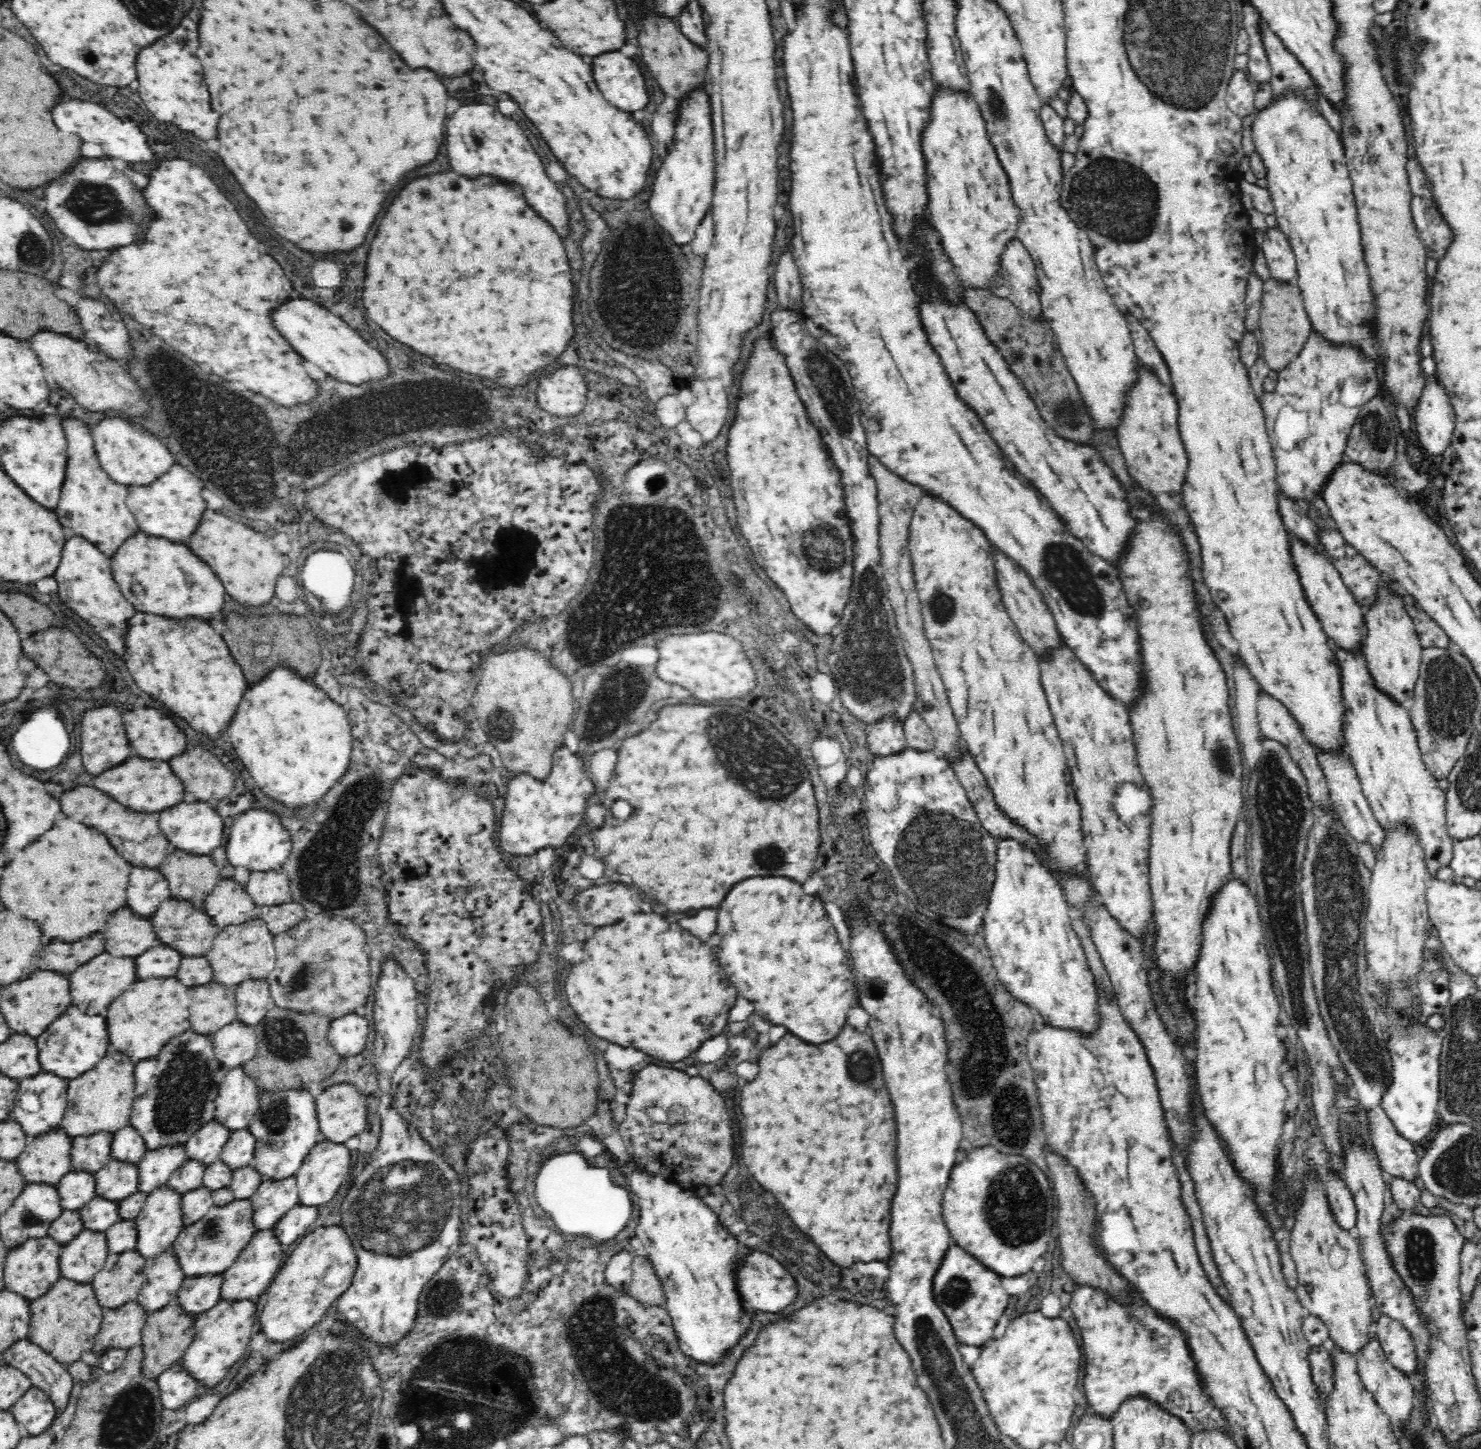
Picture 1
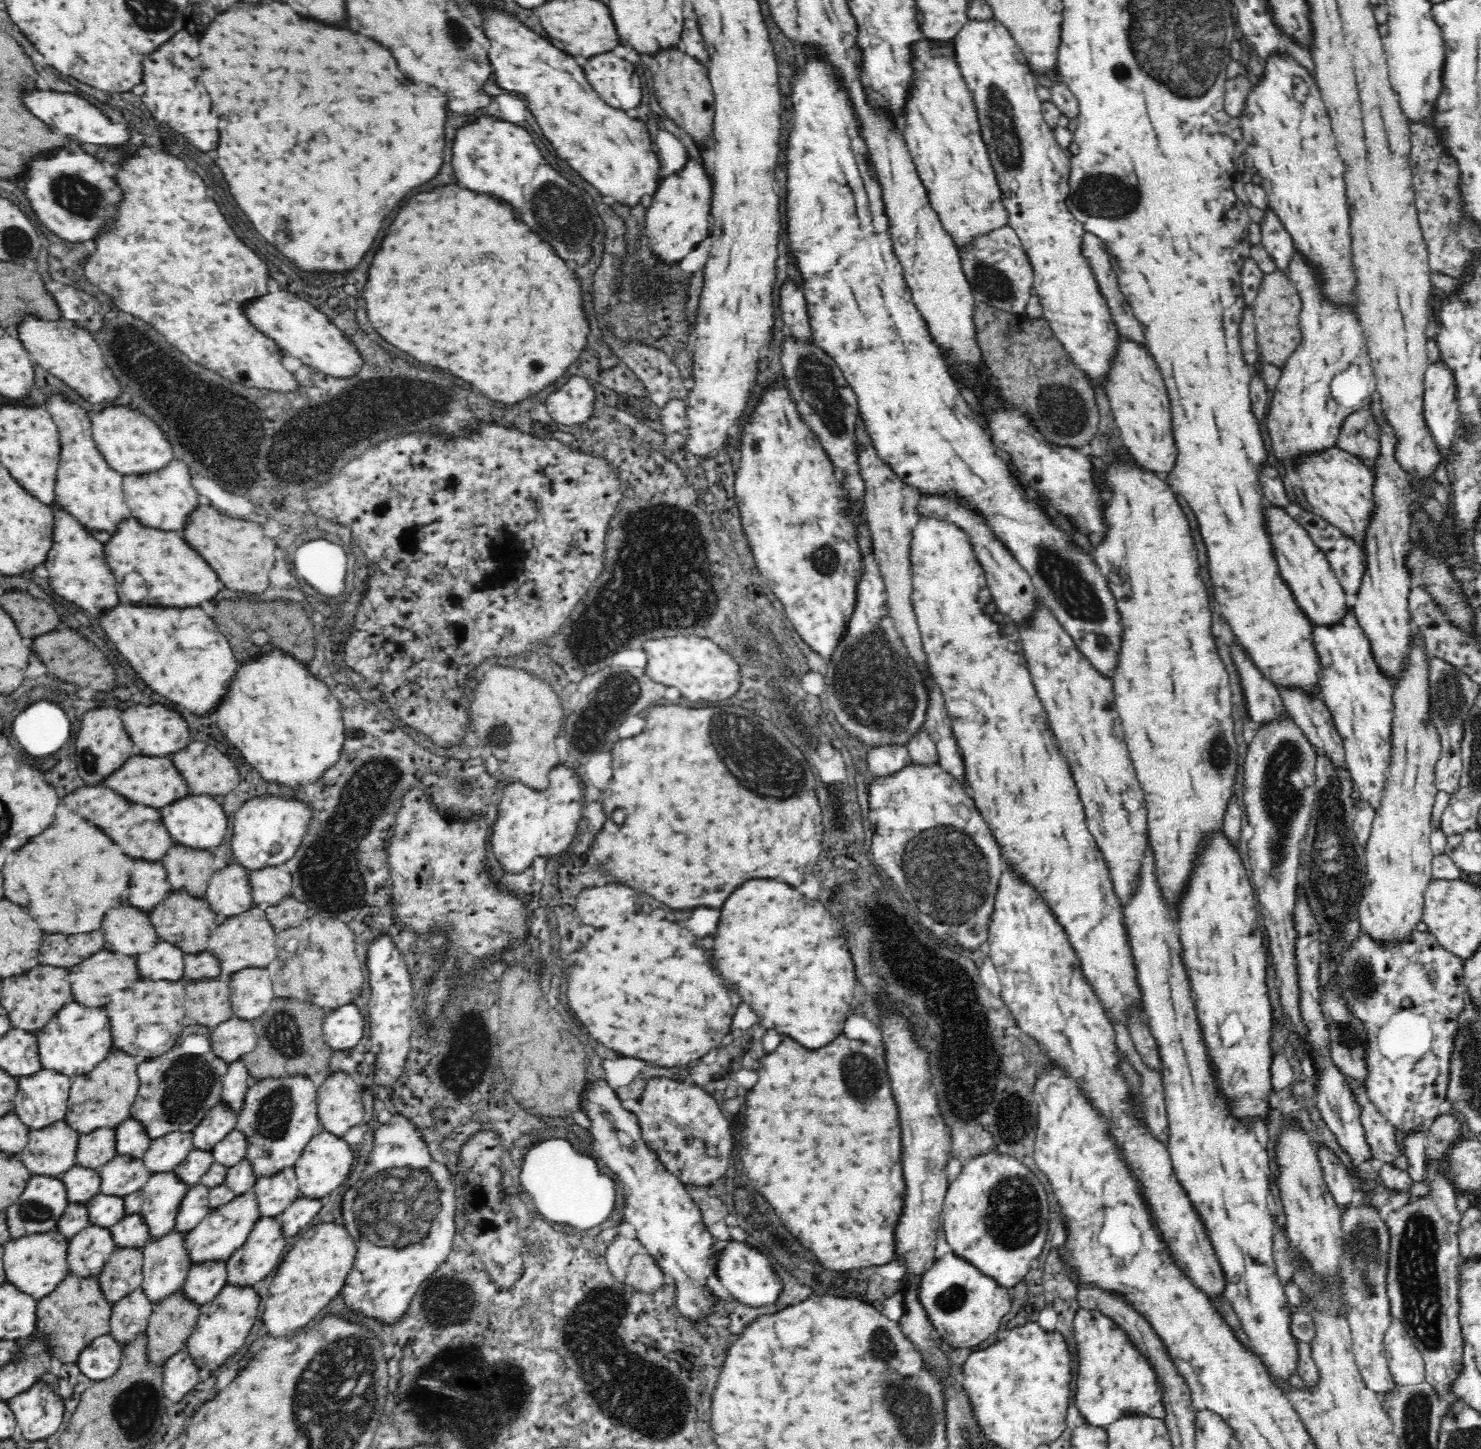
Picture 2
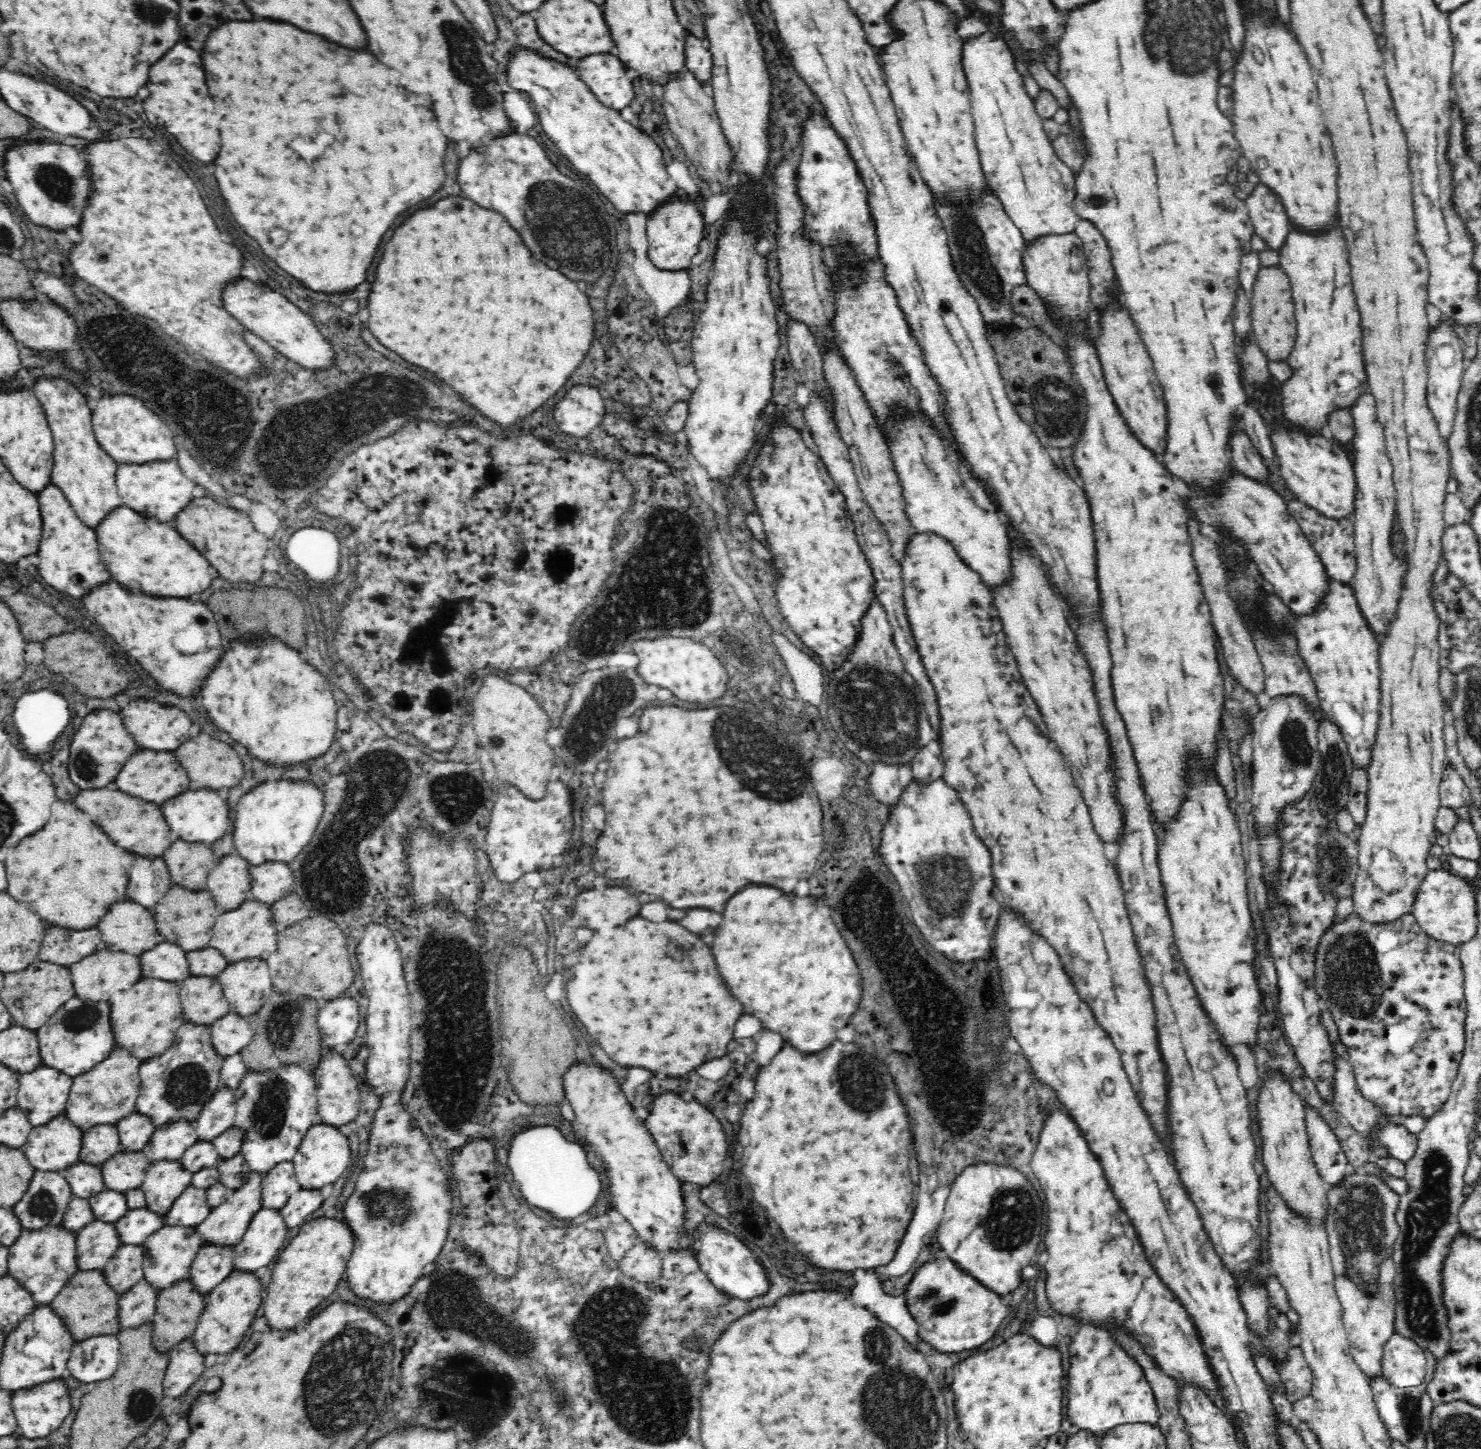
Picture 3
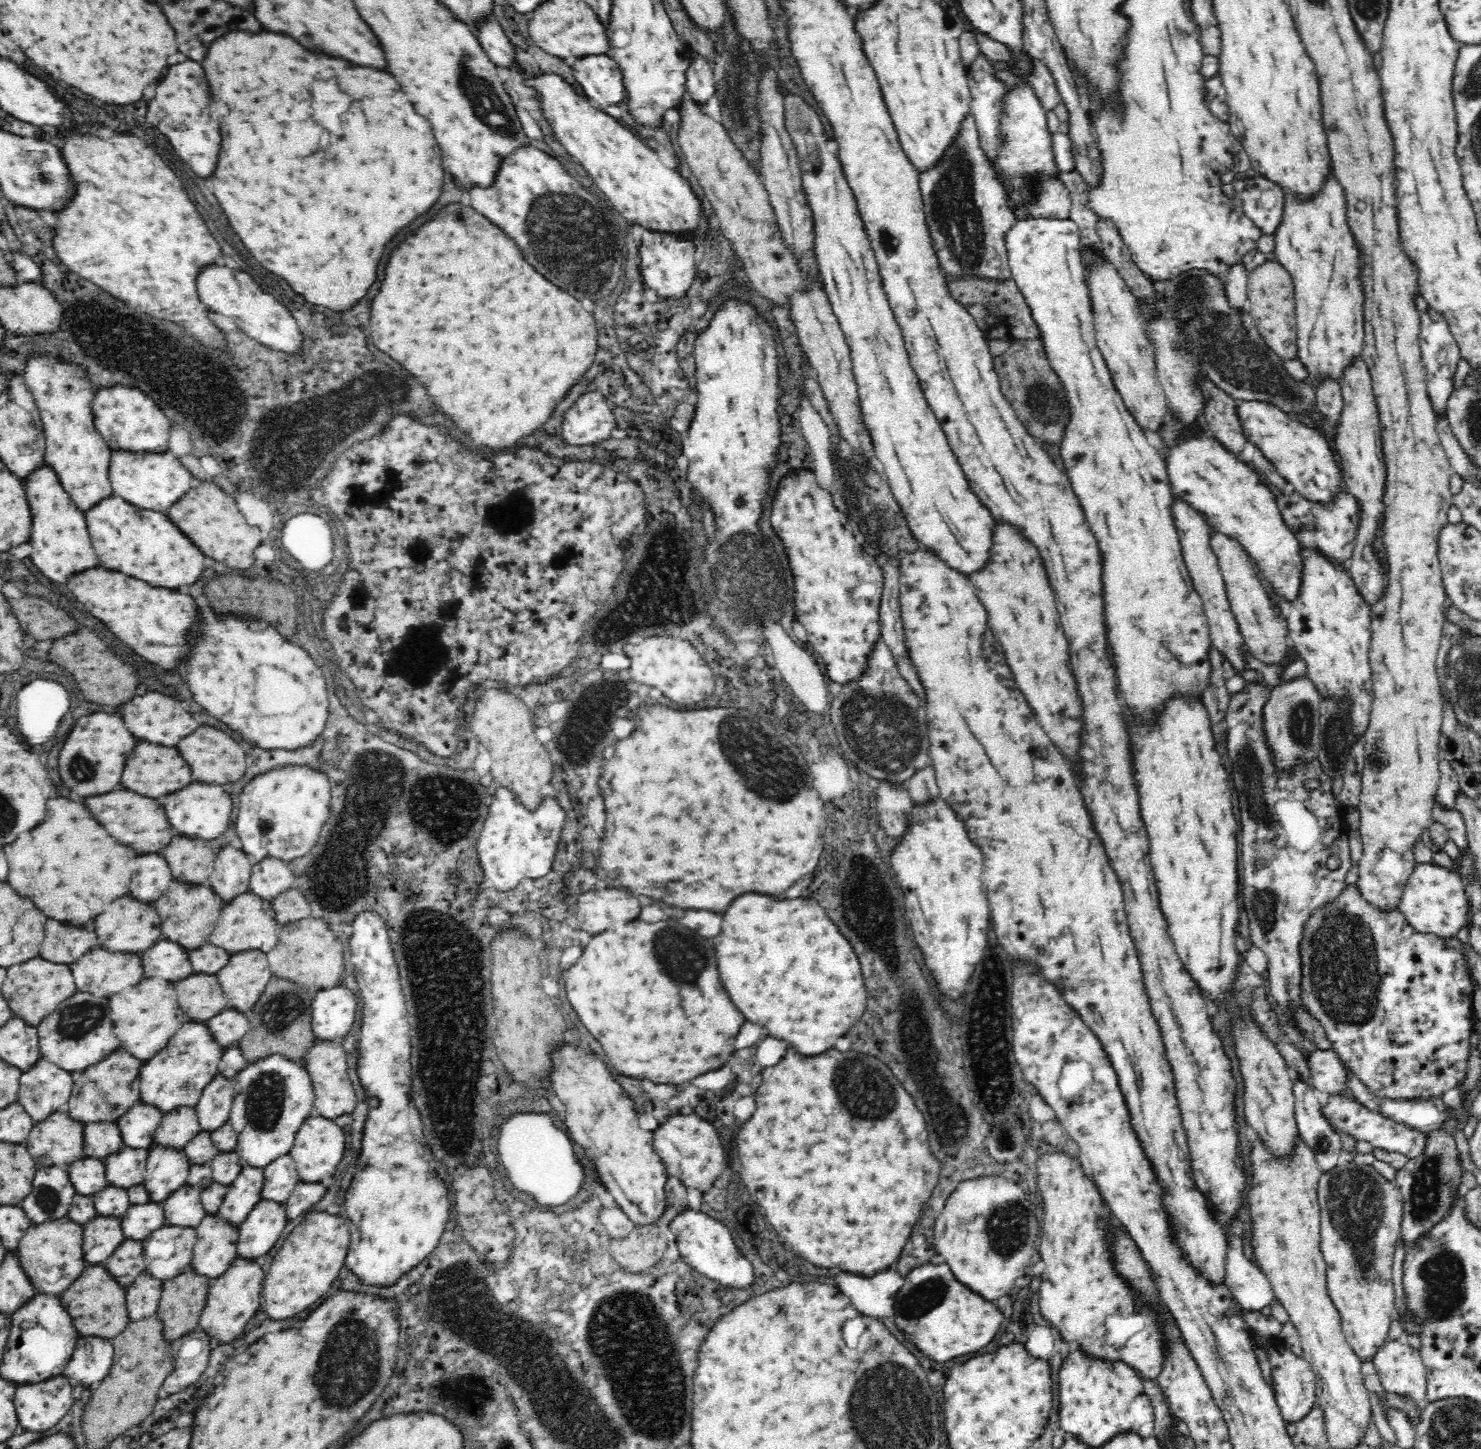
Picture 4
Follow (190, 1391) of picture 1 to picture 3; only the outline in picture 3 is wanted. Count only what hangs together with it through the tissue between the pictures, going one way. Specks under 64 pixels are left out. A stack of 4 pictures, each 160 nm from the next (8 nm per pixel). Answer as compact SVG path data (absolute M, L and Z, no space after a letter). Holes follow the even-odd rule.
M189 1339L175 1344L167 1355L169 1363L163 1376L163 1392L176 1399L176 1396L184 1396L203 1374L204 1356L195 1350Z

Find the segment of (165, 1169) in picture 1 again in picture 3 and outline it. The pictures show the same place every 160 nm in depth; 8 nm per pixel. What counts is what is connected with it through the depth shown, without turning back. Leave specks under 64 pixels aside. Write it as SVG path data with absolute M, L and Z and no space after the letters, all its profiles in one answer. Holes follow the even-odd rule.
M174 1122L162 1128L156 1128L150 1142L143 1148L149 1163L160 1160L180 1160L193 1144L198 1142L194 1124L190 1122Z

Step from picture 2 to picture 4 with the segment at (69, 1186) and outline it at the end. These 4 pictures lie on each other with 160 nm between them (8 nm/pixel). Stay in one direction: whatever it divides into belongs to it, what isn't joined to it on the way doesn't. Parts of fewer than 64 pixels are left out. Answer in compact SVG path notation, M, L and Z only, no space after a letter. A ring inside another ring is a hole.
M78 1160L68 1168L68 1178L78 1194L90 1196L104 1188L108 1188L108 1182L104 1178L104 1164L100 1160Z

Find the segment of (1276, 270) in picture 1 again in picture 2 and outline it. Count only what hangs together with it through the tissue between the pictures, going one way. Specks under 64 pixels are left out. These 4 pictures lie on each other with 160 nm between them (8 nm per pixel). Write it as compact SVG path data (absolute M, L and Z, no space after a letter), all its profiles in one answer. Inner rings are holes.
M1270 208L1264 210L1263 220L1259 224L1261 230L1260 244L1274 259L1277 270L1287 272L1288 266L1292 262L1292 256L1296 251L1289 232Z

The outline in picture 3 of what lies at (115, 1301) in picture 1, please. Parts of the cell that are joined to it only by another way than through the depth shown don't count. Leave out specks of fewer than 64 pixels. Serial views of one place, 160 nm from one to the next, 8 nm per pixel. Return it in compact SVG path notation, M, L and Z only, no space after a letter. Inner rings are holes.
M120 1246L104 1268L108 1286L116 1294L124 1294L136 1282L144 1280L142 1260L144 1260L144 1250L140 1246Z

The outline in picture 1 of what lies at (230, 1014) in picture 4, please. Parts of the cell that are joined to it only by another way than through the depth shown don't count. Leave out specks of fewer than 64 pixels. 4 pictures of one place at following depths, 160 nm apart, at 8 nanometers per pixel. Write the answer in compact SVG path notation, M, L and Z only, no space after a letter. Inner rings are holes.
M232 1022L212 1034L211 1042L218 1062L228 1070L242 1067L257 1054L254 1027Z

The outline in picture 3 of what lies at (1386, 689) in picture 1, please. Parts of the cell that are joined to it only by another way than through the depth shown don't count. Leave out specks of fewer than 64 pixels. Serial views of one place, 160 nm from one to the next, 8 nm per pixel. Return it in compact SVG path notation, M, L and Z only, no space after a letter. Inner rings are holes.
M1364 392L1354 406L1350 408L1354 423L1356 423L1356 437L1352 446L1352 454L1354 455L1354 471L1356 471L1356 508L1352 514L1352 523L1355 534L1355 553L1356 553L1356 577L1352 580L1350 586L1353 588L1359 611L1366 619L1367 626L1379 642L1388 636L1396 616L1398 616L1398 606L1400 606L1400 596L1404 590L1405 577L1408 572L1408 561L1406 558L1398 558L1398 554L1394 552L1394 544L1392 544L1392 534L1394 534L1394 516L1396 515L1396 486L1394 486L1394 469L1392 461L1387 453L1384 425L1378 419L1377 404L1375 398L1370 392Z

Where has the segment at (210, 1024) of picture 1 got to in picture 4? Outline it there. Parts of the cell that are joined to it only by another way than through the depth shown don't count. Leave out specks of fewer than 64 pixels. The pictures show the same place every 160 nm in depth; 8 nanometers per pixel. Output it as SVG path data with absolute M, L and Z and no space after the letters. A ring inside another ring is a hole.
M190 976L178 982L178 1002L182 1010L196 1022L218 1016L227 1008L227 998L216 976Z

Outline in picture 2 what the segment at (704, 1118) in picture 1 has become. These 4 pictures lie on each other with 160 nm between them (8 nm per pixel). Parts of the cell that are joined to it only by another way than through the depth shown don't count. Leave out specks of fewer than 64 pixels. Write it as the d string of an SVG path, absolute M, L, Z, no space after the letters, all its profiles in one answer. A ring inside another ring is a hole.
M648 1078L639 1100L640 1110L635 1114L639 1122L639 1136L661 1165L686 1186L717 1185L730 1168L730 1160L734 1160L734 1124L730 1124L726 1108L722 1108L722 1104L718 1104L704 1088L672 1078Z

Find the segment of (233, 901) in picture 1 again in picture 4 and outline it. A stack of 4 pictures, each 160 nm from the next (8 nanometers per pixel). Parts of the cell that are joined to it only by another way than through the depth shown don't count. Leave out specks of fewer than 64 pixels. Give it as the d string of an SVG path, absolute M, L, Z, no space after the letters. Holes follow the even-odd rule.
M222 848L214 862L214 872L209 874L210 888L224 900L232 900L240 894L250 892L249 882L253 864L247 854L235 848Z

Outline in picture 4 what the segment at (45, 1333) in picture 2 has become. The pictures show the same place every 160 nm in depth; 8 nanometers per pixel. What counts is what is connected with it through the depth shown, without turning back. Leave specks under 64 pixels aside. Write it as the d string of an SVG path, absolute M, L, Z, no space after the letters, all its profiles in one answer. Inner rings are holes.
M102 1266L86 1268L72 1286L60 1294L60 1302L64 1310L72 1316L74 1327L80 1336L102 1336L102 1338L117 1337L129 1323L126 1318L124 1290L110 1280L110 1274Z

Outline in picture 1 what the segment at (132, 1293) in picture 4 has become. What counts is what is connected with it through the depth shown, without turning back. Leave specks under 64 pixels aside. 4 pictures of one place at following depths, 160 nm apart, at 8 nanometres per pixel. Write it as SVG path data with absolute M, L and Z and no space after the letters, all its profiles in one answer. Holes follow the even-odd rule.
M135 1301L116 1309L104 1310L103 1320L96 1333L93 1345L85 1359L91 1367L91 1380L103 1375L100 1361L102 1351L113 1348L129 1349L140 1344L143 1326L147 1320L146 1312L139 1308Z

